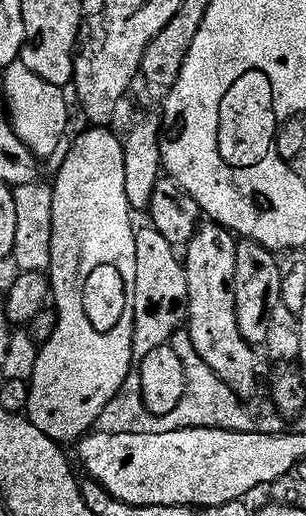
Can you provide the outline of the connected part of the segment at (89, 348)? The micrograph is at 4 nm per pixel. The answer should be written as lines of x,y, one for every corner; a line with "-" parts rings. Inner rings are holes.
90,126
87,132
82,132
70,144
62,165
58,168
58,177
52,180
52,232
51,232
51,262
48,269
52,304
58,313
58,321
55,330
41,345
38,360
35,362
34,374
28,380
30,388
30,400
28,407
28,419
34,423
36,430
40,430
48,438
58,441
59,445
77,442
87,435
97,425
100,414
108,411
114,404
116,394
120,386
128,378
128,374
135,367
134,351
134,303
136,302
136,224
130,221
132,209
128,202
128,193
124,191
124,146
123,137
118,136
106,126

